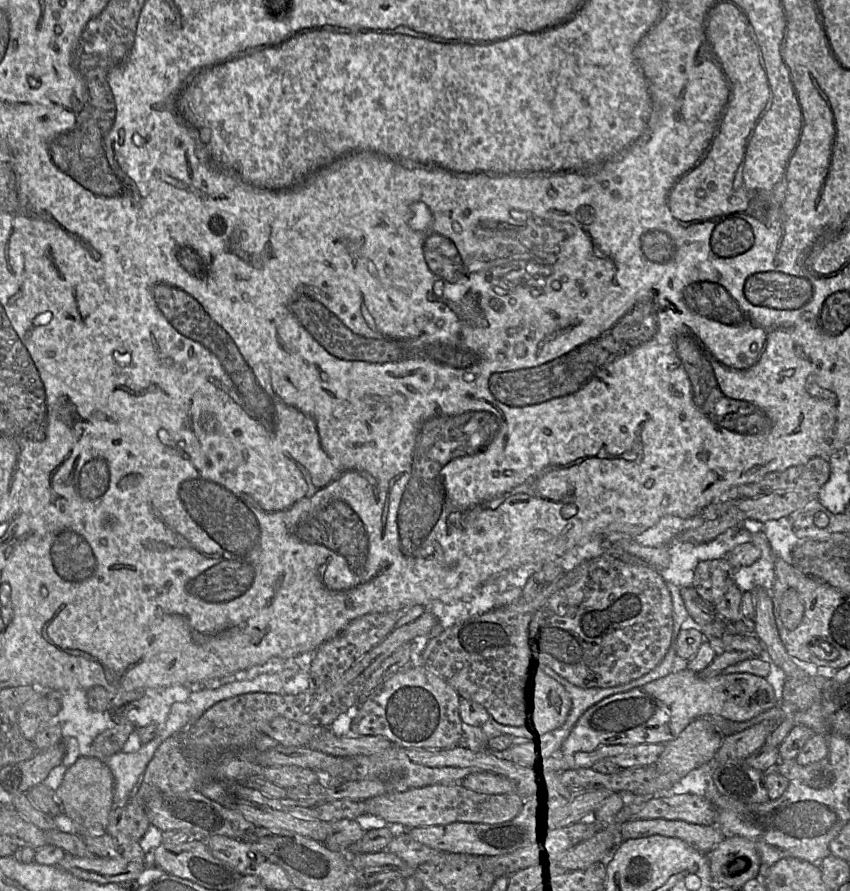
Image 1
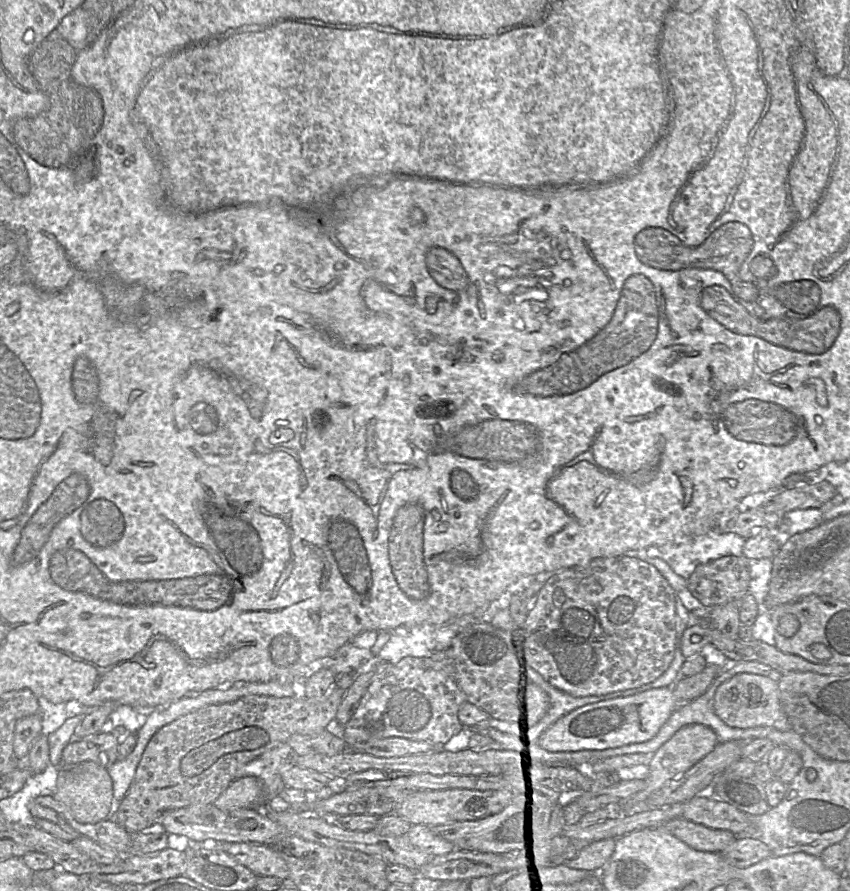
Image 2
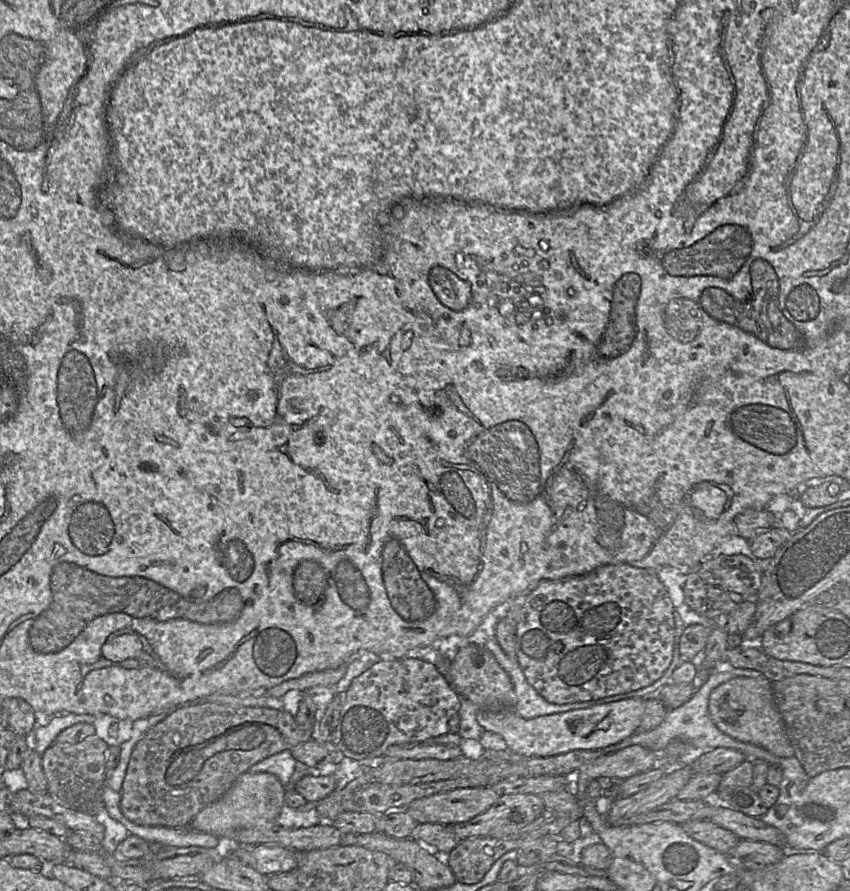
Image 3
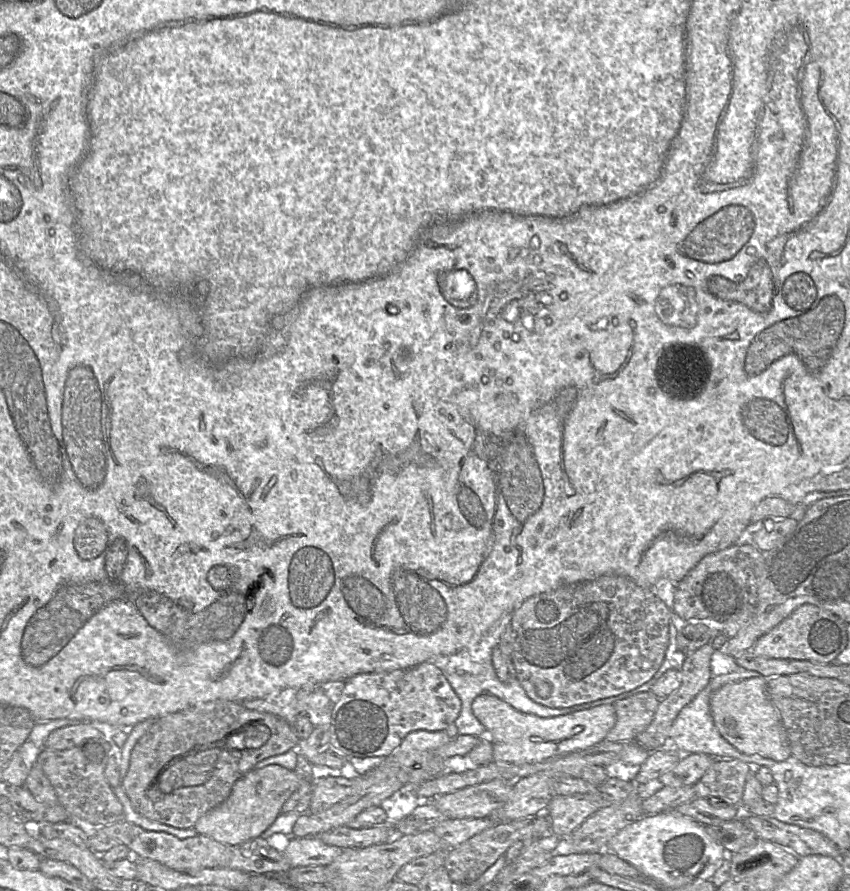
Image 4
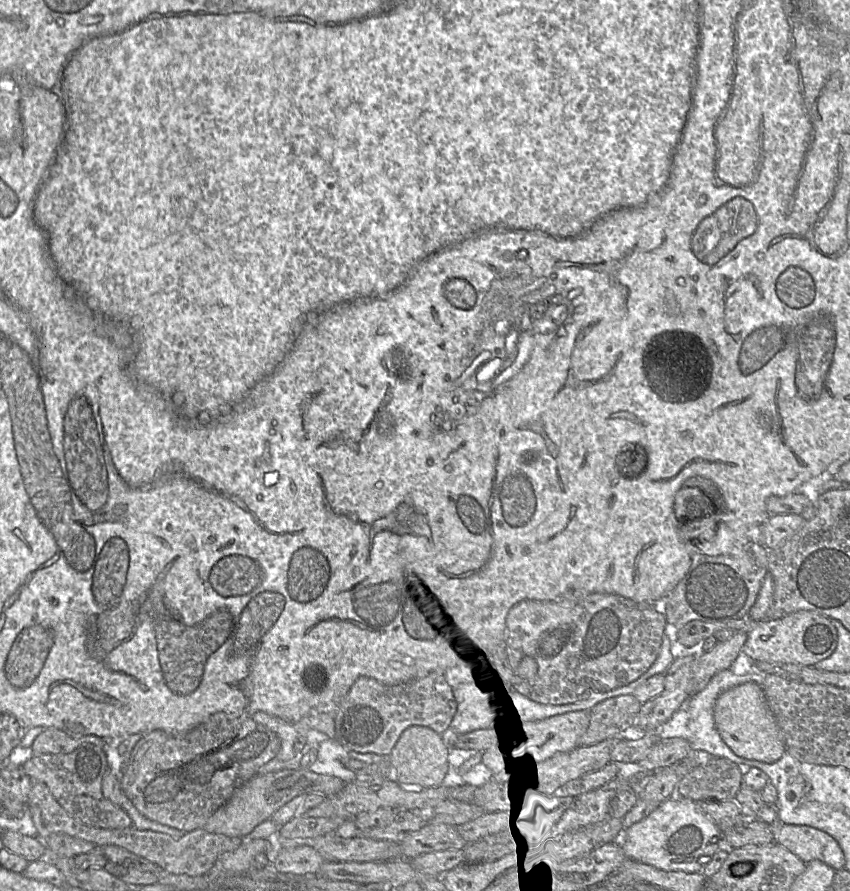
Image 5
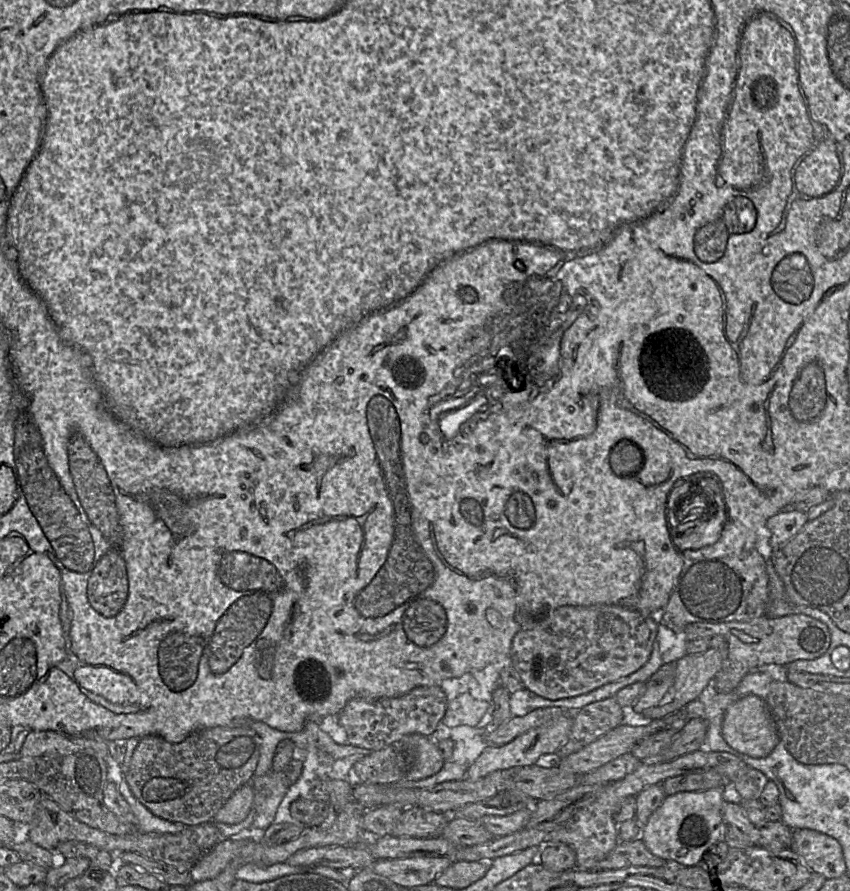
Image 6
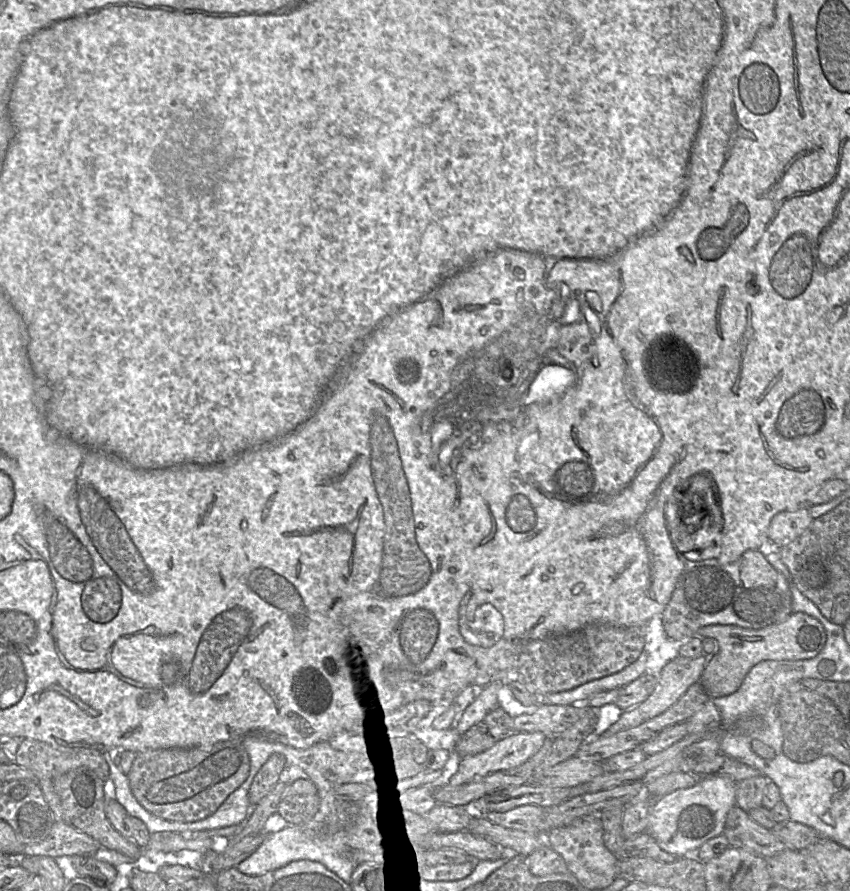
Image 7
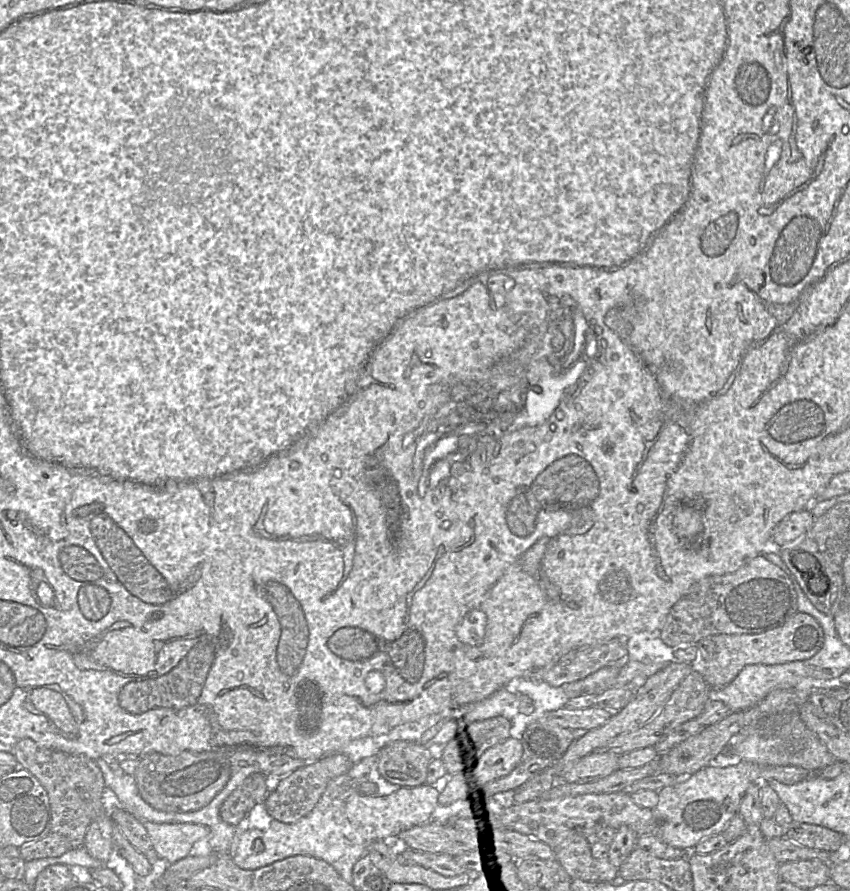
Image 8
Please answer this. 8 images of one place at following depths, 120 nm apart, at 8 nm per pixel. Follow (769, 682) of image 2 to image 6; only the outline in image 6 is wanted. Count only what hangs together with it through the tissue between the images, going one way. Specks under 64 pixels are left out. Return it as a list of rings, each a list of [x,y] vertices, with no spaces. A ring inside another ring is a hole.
[[[745,696],[728,706],[722,721],[722,736],[733,749],[753,758],[768,756],[780,742],[778,730],[765,700]]]

